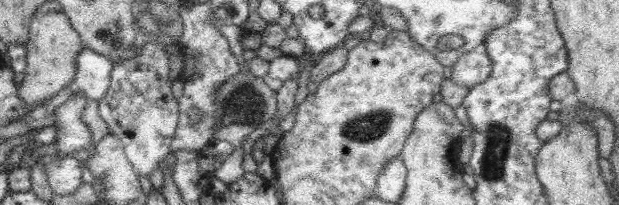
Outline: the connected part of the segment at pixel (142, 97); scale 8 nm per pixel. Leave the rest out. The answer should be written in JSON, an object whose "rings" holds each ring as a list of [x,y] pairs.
{"rings":[[[154,41],[146,42],[138,56],[113,62],[109,89],[98,103],[108,130],[123,143],[128,162],[138,175],[145,177],[170,153],[178,126],[178,100],[171,90],[173,79],[169,77],[169,59],[164,46]]]}

